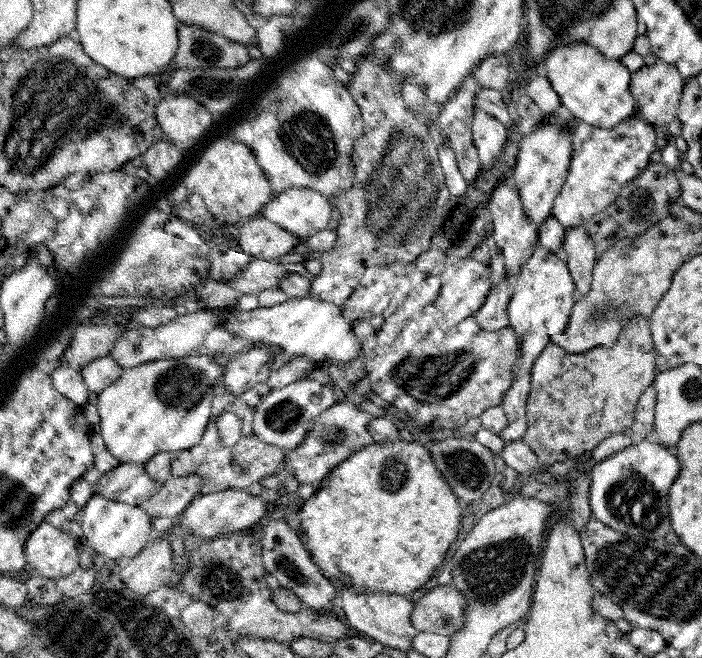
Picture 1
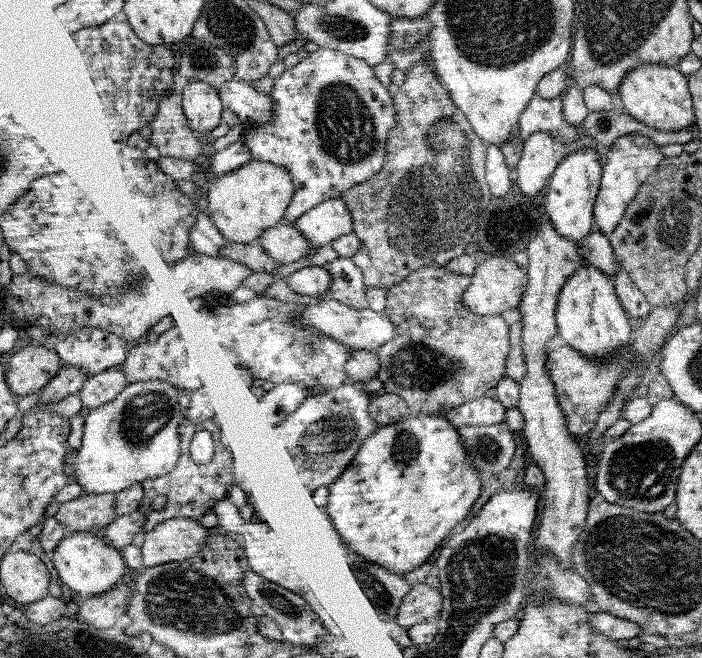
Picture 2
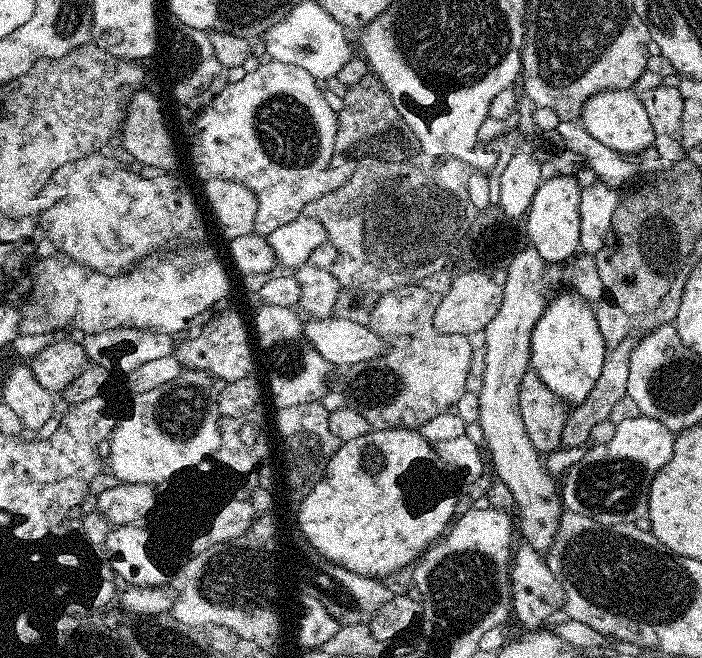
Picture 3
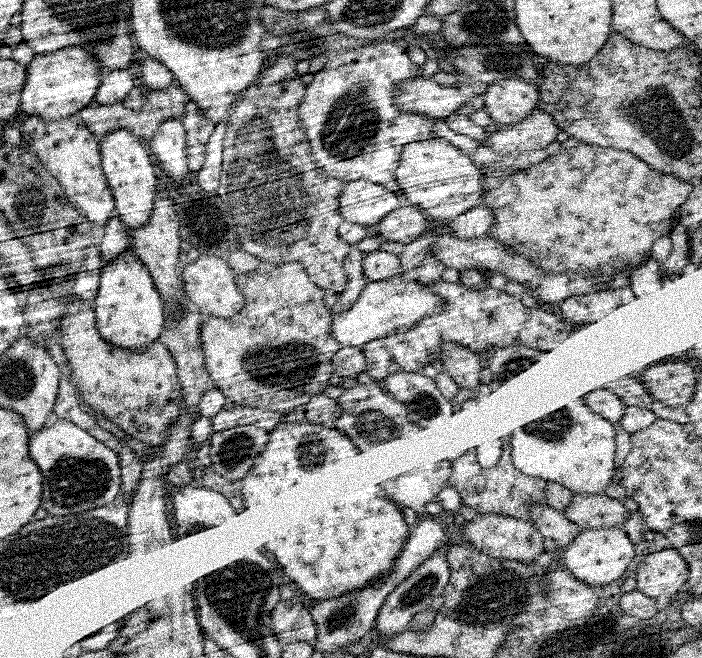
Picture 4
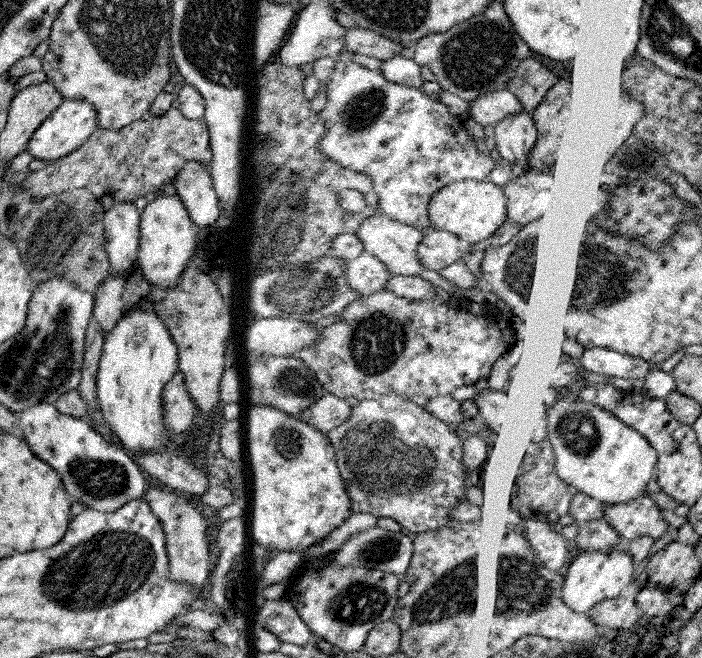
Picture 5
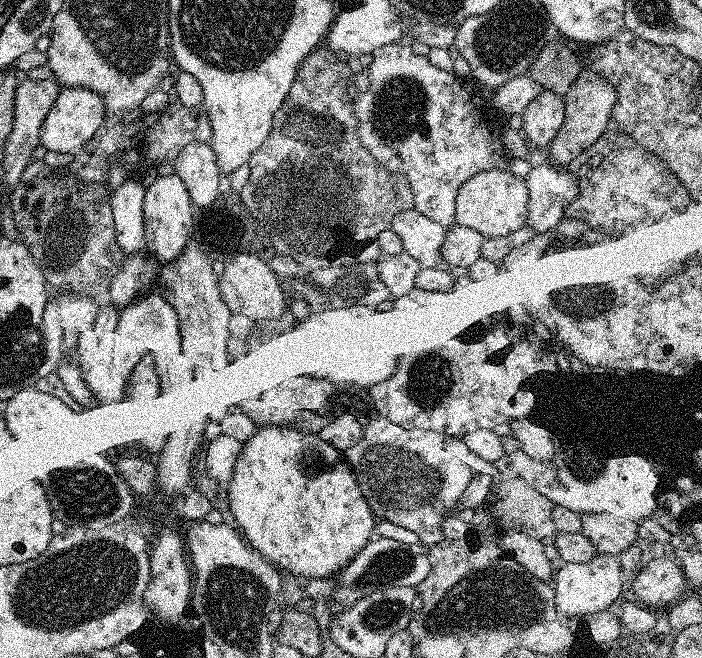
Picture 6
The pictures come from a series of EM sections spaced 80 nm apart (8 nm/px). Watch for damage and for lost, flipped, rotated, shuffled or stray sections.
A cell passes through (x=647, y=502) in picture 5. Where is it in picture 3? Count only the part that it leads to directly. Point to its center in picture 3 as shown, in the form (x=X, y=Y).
(x=127, y=505)

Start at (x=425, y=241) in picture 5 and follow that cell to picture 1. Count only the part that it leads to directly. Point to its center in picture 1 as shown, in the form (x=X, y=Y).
(x=262, y=238)

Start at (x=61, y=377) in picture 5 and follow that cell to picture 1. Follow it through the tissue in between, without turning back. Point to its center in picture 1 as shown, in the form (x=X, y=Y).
(x=686, y=396)

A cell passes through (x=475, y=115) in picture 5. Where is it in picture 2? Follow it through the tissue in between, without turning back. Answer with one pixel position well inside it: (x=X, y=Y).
(x=255, y=108)

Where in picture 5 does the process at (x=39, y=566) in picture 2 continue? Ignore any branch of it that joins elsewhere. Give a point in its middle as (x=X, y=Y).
(x=673, y=563)

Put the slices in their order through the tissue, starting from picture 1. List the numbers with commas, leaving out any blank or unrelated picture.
1, 4, 2, 3, 6, 5

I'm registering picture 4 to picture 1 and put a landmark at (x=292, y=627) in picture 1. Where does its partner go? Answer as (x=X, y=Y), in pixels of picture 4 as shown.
(x=423, y=641)

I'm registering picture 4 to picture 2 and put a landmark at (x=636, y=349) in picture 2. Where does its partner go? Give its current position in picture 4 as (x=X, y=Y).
(x=89, y=357)

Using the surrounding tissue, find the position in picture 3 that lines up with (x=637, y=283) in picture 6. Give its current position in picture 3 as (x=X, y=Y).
(x=121, y=257)

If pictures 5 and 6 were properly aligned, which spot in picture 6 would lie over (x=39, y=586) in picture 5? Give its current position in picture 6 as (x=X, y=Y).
(x=26, y=597)

